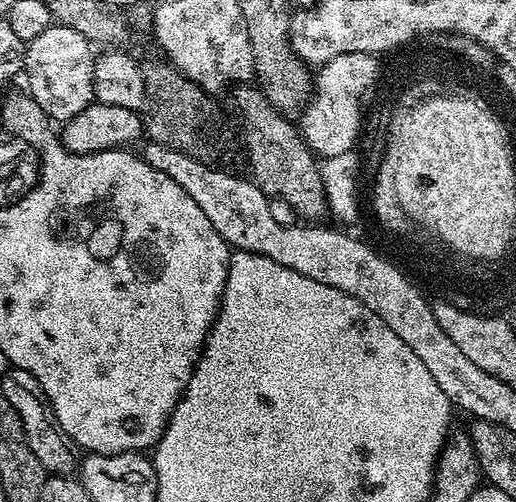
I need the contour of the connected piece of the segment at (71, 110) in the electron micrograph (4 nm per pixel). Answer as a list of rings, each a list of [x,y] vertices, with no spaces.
[[[57,23],[38,35],[38,39],[27,42],[22,70],[28,83],[26,89],[49,120],[56,123],[71,122],[88,105],[95,102],[93,91],[95,56],[93,44],[84,35]]]

